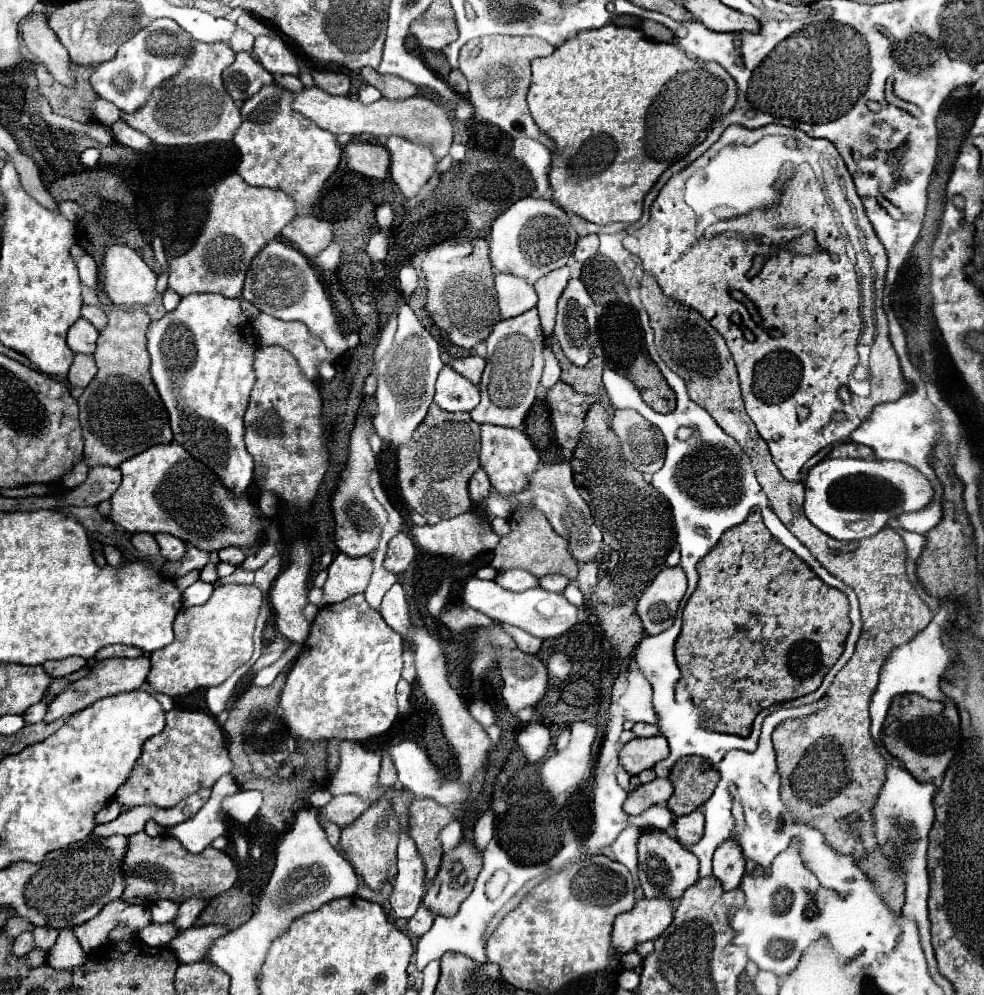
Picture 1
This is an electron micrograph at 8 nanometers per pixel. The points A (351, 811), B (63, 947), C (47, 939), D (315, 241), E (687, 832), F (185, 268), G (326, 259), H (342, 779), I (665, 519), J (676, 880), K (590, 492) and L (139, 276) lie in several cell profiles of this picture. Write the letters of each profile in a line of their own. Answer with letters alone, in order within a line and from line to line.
A
B
C
D
E
F
G
H
I K
J
L

